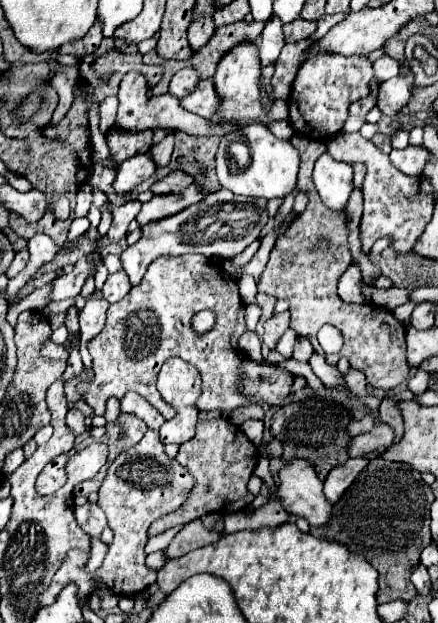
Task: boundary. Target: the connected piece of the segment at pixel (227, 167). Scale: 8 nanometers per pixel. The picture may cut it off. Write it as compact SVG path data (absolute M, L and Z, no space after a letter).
M254 123L222 137L220 149L216 153L216 169L220 185L236 195L266 201L274 197L284 199L296 189L300 153L290 141L278 139L268 127Z

